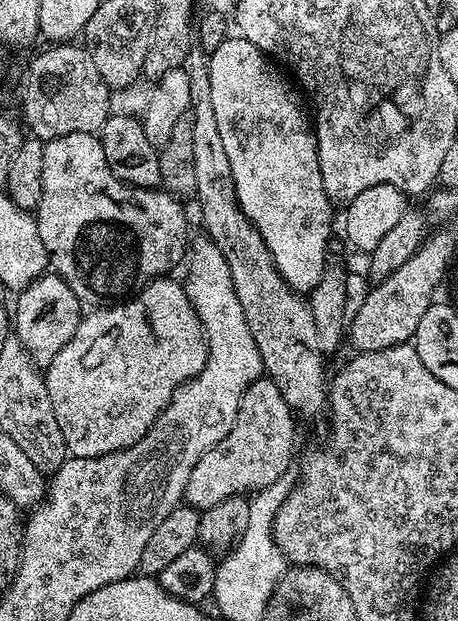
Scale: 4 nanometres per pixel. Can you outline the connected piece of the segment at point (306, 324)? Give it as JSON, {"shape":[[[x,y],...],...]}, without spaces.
{"shape":[[[194,48],[186,56],[183,69],[190,76],[190,121],[194,132],[194,172],[198,188],[195,201],[200,201],[200,218],[204,221],[207,237],[226,256],[226,264],[230,268],[234,290],[244,309],[246,324],[250,328],[250,336],[254,336],[254,344],[262,356],[264,374],[278,384],[278,392],[282,392],[282,400],[297,415],[305,414],[312,418],[315,414],[323,415],[328,405],[329,383],[324,382],[324,360],[326,354],[320,350],[317,325],[314,324],[314,314],[311,311],[309,299],[299,290],[292,289],[280,275],[274,262],[270,248],[258,228],[240,211],[234,188],[234,176],[230,172],[230,160],[226,156],[226,148],[222,148],[222,136],[218,136],[218,120],[214,117],[214,103],[210,93],[210,72],[208,71],[209,55],[205,51]]]}

